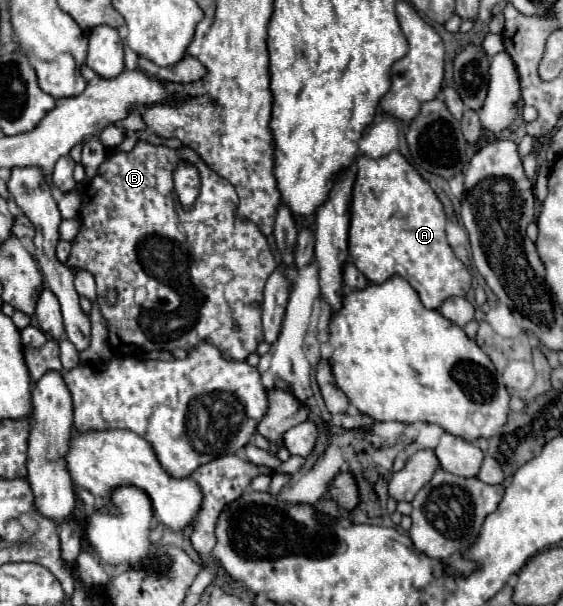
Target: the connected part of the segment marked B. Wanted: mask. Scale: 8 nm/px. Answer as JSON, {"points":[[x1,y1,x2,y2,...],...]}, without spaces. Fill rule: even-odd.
{"points":[[139,140,129,154,117,152,107,156,83,194,79,208,81,230,73,240,73,248,65,264,71,270,87,270,93,274,97,282,97,302,107,322,109,344,113,348,119,350,131,346,139,354,153,350,173,352,175,348,191,352,201,342,211,342,225,360,233,362,243,362,251,352,255,352,257,344,263,340,263,286,269,274,277,270,277,262,259,228,235,218,237,202,239,198,235,188,225,178,217,176,189,146,169,148],[179,160,193,162,201,174,201,192,191,212,181,210,177,194,171,192,171,172],[109,288,119,292,115,306,107,306,105,302,105,292]]}

